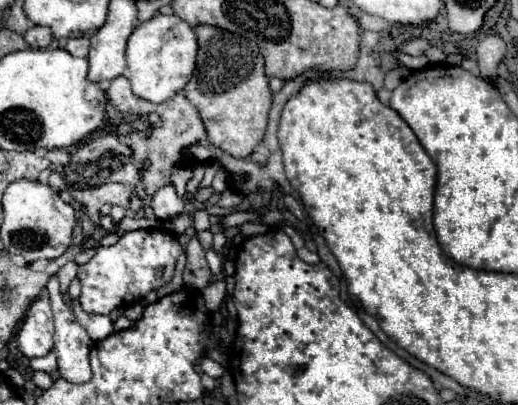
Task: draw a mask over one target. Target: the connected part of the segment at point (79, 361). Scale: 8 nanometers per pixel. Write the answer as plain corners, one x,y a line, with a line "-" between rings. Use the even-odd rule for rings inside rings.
52,276
48,282
50,302
54,310
54,352
58,358
58,370
62,378
74,384
84,384
92,378
88,352
92,340
88,332
76,322
76,316
70,306
64,304
62,294
58,290
58,278

